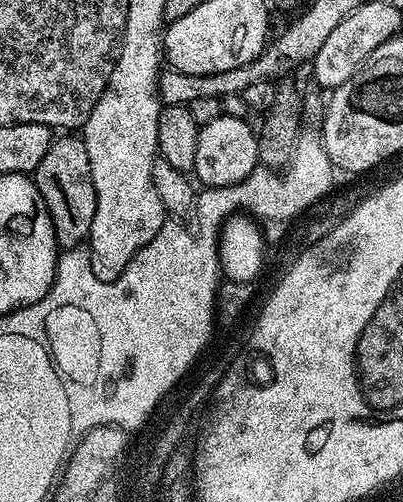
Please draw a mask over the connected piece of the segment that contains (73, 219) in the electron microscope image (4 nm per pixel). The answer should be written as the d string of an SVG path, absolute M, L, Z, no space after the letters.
M64 133L53 138L50 149L46 149L46 157L38 161L34 178L38 193L42 193L42 201L46 201L46 209L50 213L50 221L54 225L57 244L61 248L81 246L90 233L90 225L94 221L96 194L94 181L90 177L90 156L86 154L83 138L72 133Z

